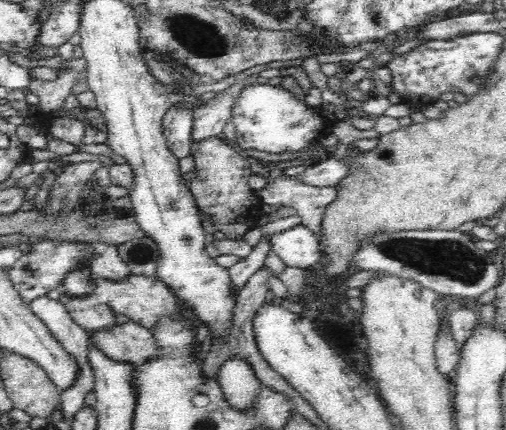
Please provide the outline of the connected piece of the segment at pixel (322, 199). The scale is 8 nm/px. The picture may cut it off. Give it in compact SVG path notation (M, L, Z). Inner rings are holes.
M281 172L279 177L266 180L261 191L256 194L263 203L291 207L301 218L301 224L319 235L323 214L328 203L336 196L334 186L313 187L303 185Z

